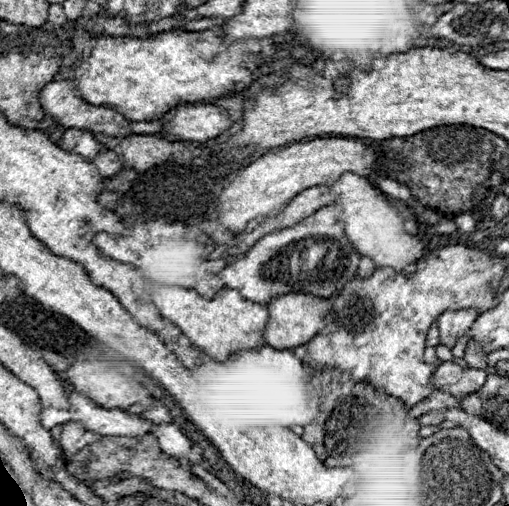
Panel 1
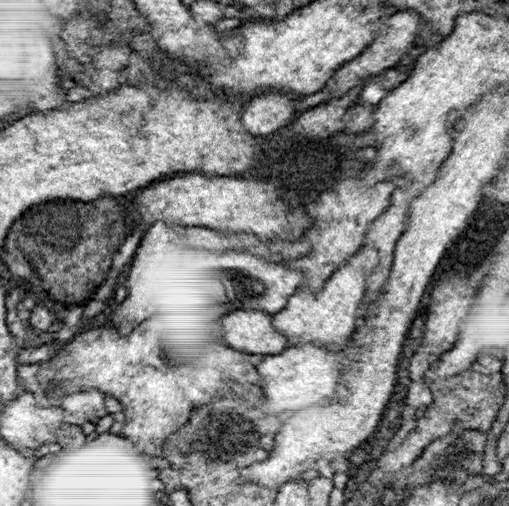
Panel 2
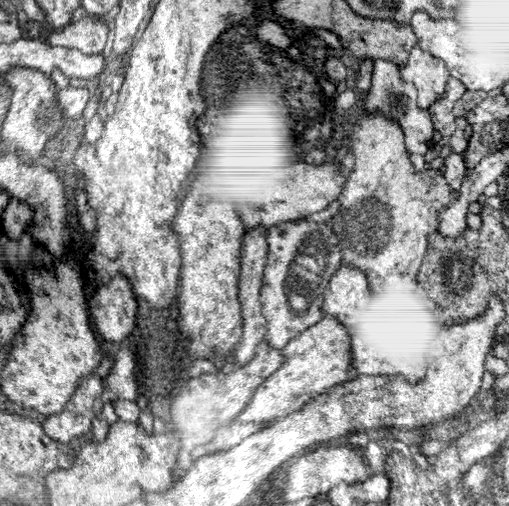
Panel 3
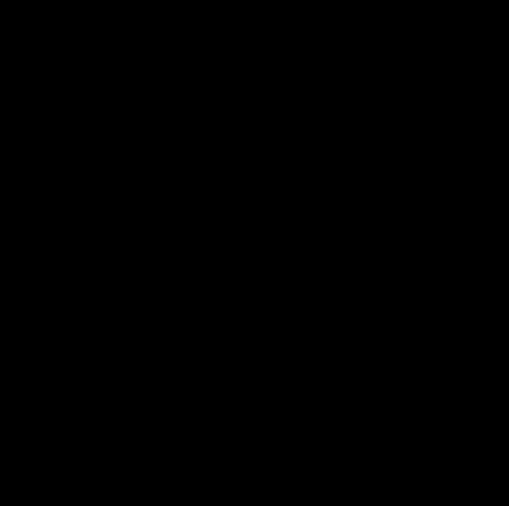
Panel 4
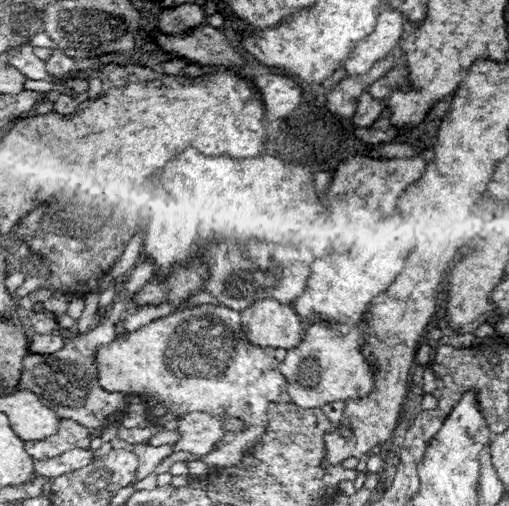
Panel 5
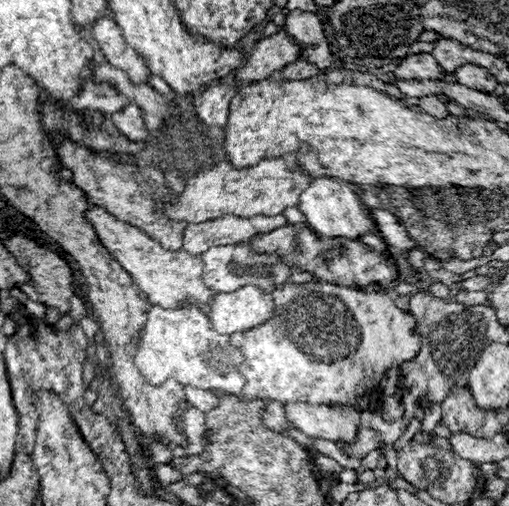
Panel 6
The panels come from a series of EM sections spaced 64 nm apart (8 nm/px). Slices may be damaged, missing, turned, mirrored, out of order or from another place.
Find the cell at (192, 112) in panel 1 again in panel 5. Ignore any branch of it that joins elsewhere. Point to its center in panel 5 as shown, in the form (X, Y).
(281, 95)

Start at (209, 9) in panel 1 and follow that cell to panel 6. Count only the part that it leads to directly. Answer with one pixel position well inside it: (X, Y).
(306, 28)

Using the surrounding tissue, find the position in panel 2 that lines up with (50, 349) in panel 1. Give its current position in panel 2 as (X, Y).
(473, 270)

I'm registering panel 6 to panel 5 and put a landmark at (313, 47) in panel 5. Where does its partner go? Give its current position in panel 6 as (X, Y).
(186, 60)

